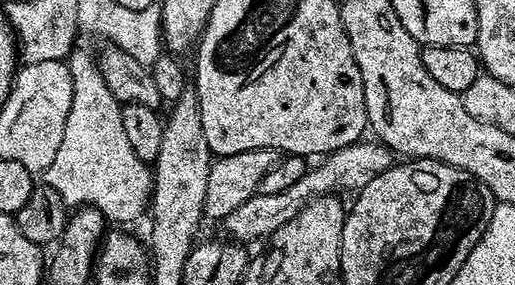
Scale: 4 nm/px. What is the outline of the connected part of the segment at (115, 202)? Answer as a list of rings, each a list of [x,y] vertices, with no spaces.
[[[79,49],[79,53],[70,53],[69,64],[71,66],[71,74],[73,75],[73,107],[69,111],[69,119],[65,119],[65,139],[61,139],[61,148],[57,151],[53,163],[49,163],[49,167],[44,169],[41,174],[42,184],[53,187],[53,191],[57,191],[57,195],[61,195],[61,199],[69,207],[92,205],[95,209],[101,211],[108,222],[111,223],[115,223],[115,221],[135,221],[143,212],[145,214],[148,212],[149,202],[152,200],[152,170],[149,168],[148,162],[141,160],[133,151],[133,147],[129,147],[129,139],[125,135],[125,131],[117,127],[116,114],[114,112],[111,114],[113,98],[109,87],[103,81],[103,74],[83,73],[83,49]]]

